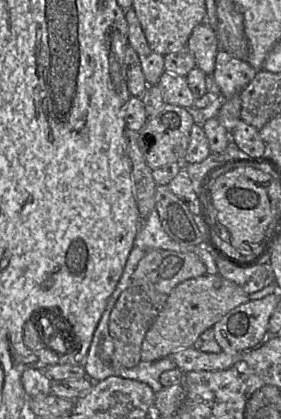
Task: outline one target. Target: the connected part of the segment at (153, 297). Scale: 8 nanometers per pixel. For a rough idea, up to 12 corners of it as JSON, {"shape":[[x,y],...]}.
{"shape":[[150,249],[110,313],[116,372],[141,345],[171,291],[205,275],[193,252]]}

